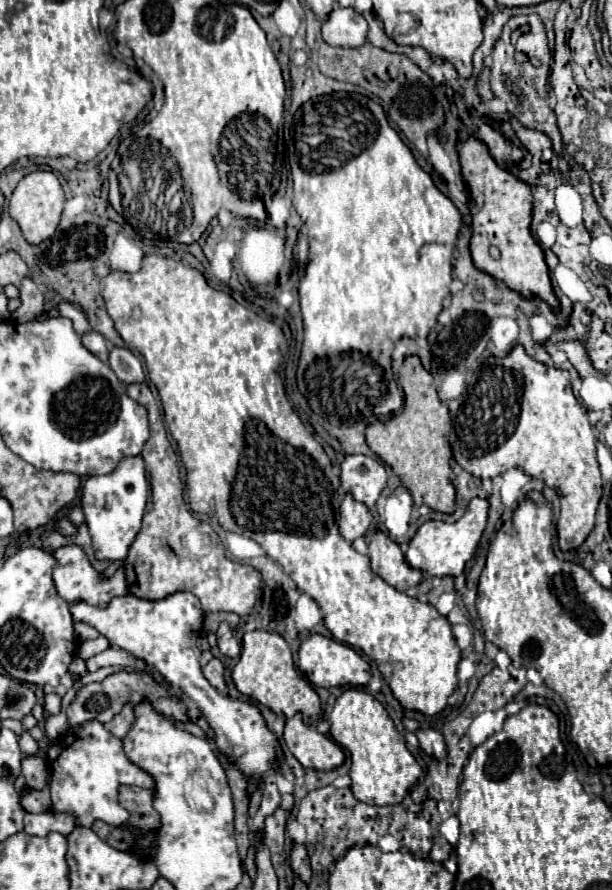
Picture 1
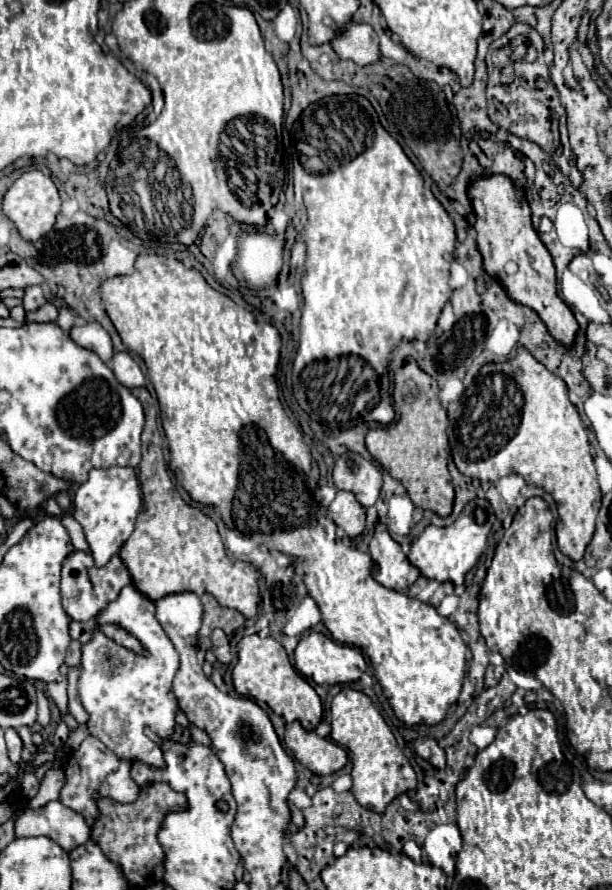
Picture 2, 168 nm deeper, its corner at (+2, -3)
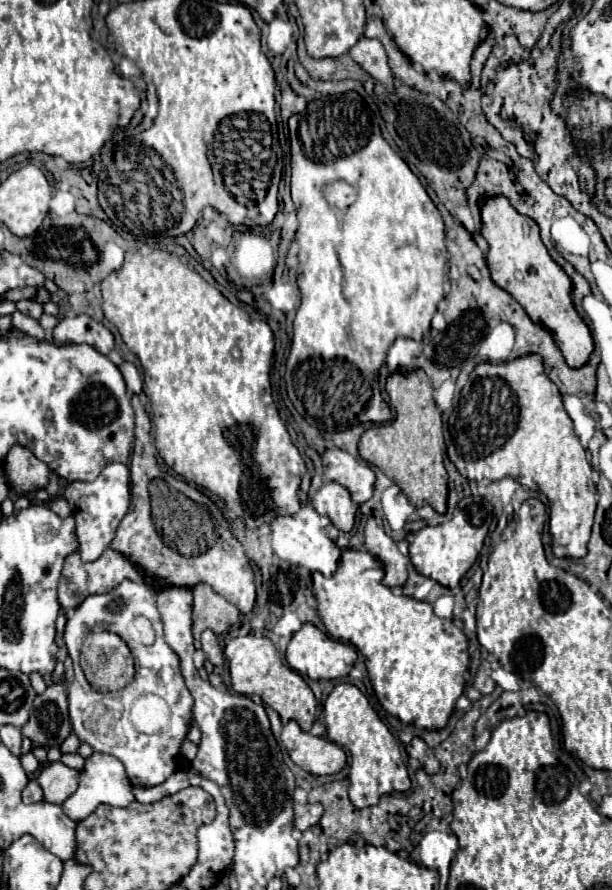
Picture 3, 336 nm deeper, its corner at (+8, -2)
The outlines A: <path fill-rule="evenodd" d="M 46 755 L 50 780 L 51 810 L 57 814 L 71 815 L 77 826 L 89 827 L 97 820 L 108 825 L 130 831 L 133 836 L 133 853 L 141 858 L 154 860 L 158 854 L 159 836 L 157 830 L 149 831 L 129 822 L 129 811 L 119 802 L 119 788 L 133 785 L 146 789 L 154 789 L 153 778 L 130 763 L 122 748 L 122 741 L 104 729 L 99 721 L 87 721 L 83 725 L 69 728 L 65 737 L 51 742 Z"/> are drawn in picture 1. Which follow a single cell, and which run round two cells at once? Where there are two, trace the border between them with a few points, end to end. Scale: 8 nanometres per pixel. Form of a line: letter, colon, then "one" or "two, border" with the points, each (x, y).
A: one

